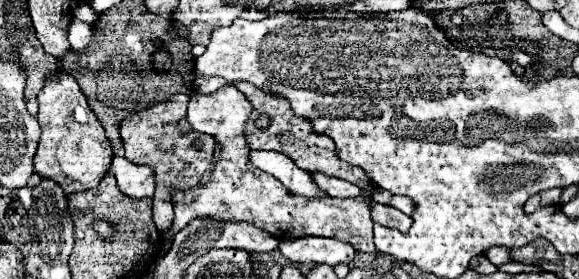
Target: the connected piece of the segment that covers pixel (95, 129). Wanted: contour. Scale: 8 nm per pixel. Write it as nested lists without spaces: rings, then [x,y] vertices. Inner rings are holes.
[[[55,70],[51,76],[47,76],[37,96],[37,102],[39,102],[37,120],[41,124],[41,140],[35,154],[35,172],[55,180],[65,190],[65,194],[97,188],[101,178],[109,170],[113,150],[103,132],[103,126],[91,112],[77,80],[65,70]]]

